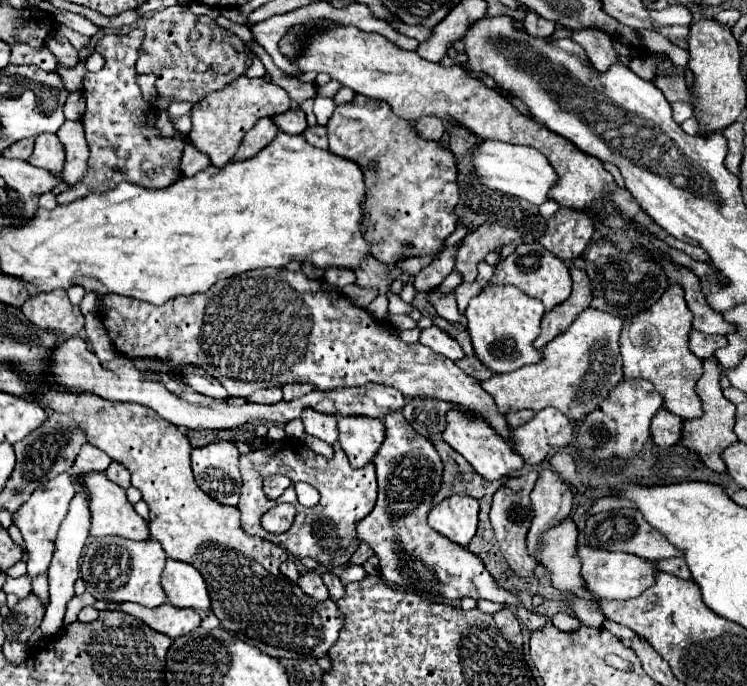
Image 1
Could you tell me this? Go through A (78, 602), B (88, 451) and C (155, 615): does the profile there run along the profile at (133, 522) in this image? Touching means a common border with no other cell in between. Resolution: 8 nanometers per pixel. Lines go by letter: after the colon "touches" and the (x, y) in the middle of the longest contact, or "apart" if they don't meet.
A: apart
B: touches (90, 474)
C: apart

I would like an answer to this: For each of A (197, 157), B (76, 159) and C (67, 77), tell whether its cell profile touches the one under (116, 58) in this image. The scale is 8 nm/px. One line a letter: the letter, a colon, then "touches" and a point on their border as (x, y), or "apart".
A: touches (181, 156)
B: touches (88, 152)
C: touches (81, 81)

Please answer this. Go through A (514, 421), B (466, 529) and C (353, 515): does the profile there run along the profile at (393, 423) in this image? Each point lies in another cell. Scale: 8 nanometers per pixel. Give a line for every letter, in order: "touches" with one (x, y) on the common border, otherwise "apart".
A: apart
B: touches (440, 533)
C: touches (373, 506)

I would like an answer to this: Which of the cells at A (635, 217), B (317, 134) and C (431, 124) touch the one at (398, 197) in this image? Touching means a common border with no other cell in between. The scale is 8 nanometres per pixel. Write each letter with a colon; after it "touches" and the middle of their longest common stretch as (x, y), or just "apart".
A: touches (387, 105)
B: touches (327, 137)
C: touches (422, 137)

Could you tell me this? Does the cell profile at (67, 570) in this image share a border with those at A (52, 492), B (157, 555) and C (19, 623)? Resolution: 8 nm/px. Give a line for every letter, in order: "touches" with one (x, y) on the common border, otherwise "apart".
A: touches (59, 528)
B: touches (81, 556)
C: touches (43, 617)

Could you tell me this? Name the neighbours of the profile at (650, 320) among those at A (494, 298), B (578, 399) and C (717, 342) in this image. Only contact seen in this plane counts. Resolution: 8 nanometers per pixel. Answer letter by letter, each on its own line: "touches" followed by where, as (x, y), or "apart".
A: apart
B: touches (619, 350)
C: touches (689, 348)

